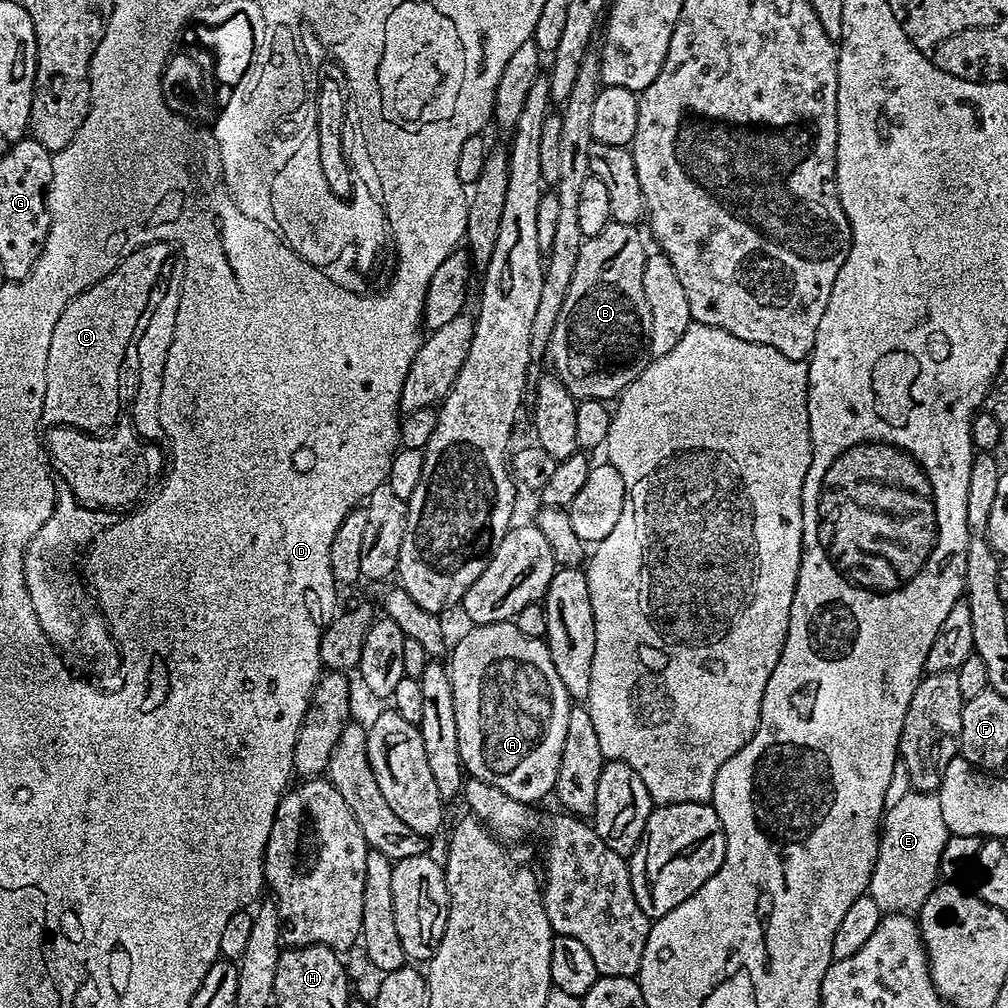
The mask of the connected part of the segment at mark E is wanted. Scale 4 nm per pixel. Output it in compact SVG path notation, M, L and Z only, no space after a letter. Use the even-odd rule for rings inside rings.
M908 790L887 807L881 821L878 856L867 891L883 913L906 914L919 909L938 882L941 854L949 835L942 820L941 802L935 793Z

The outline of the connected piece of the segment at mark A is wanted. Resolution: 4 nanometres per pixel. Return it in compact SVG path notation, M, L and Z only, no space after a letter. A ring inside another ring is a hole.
M515 623L482 624L469 627L469 632L461 638L451 649L452 664L450 663L450 675L452 689L454 690L454 722L458 726L458 750L460 751L460 763L463 764L465 773L472 780L490 782L490 786L498 786L498 790L505 792L510 798L514 798L523 804L535 805L544 795L551 793L556 787L558 778L558 762L562 762L562 742L566 742L566 718L570 707L570 697L566 686L562 686L562 678L558 678L558 670L554 670L554 662L550 662L550 650L543 639L535 640L522 630L516 628Z

